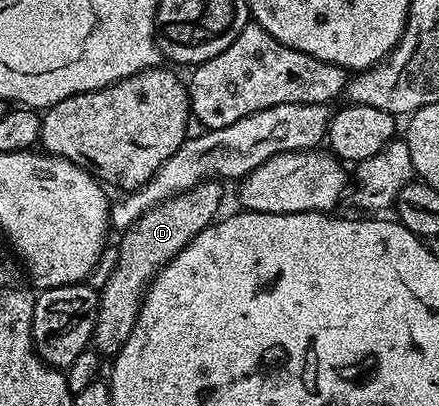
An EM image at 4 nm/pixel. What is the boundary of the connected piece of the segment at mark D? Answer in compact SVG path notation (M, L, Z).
M219 181L198 183L193 189L150 207L136 223L120 234L123 236L119 239L119 252L115 255L116 267L104 281L103 289L98 292L99 307L93 347L100 356L115 356L121 345L129 341L129 333L133 333L143 297L151 280L155 278L156 271L160 271L169 260L177 257L177 253L181 253L181 249L185 249L185 245L189 245L189 241L197 237L197 233L216 222L220 214L219 206L223 203L223 187L224 184Z

